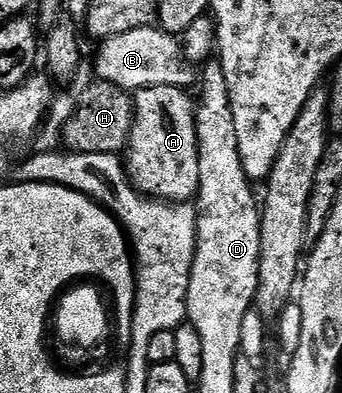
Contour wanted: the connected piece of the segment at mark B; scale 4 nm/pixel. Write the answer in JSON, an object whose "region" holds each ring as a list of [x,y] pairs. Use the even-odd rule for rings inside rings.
{"region":[[[157,25],[132,29],[105,40],[98,51],[97,78],[115,83],[128,92],[137,93],[143,87],[180,87],[190,89],[196,83],[196,67],[186,59],[181,42]]]}

